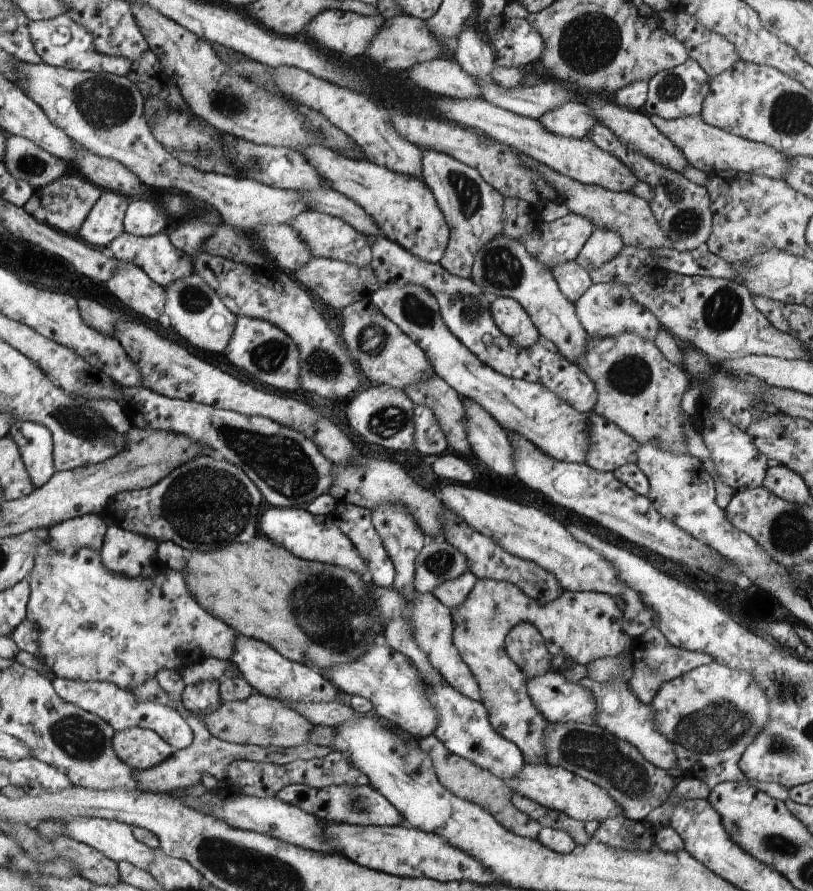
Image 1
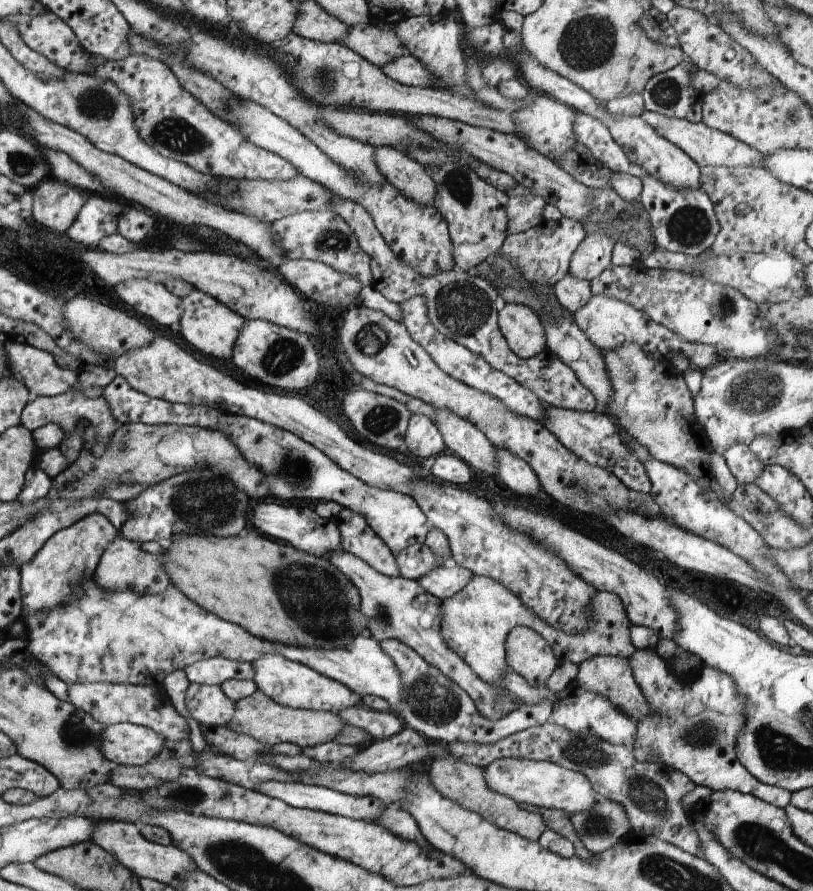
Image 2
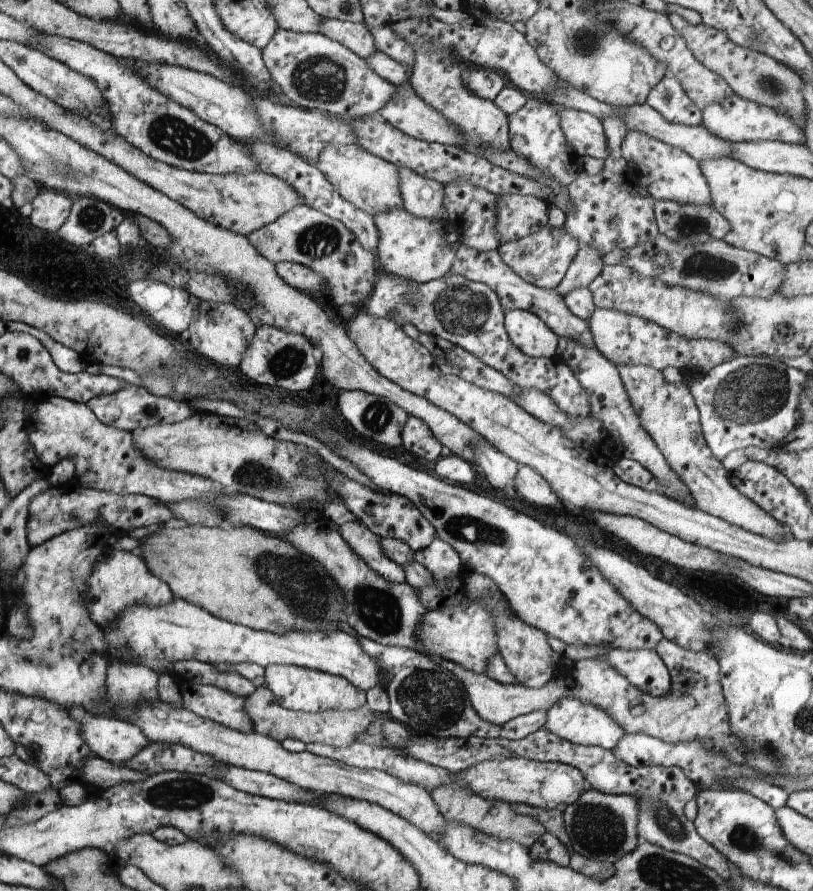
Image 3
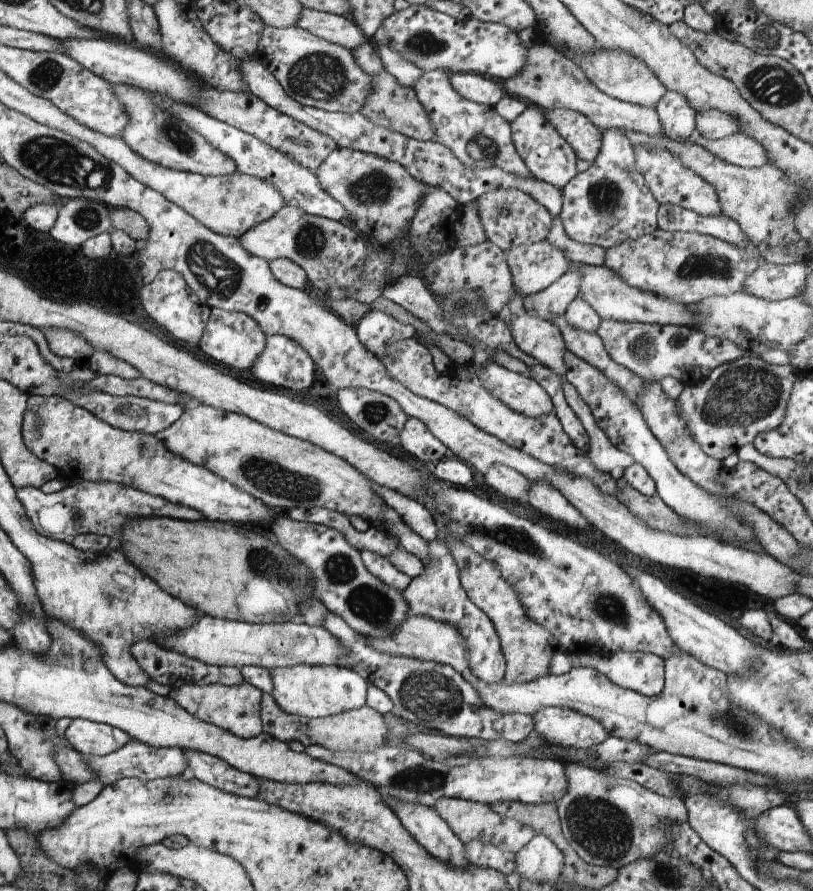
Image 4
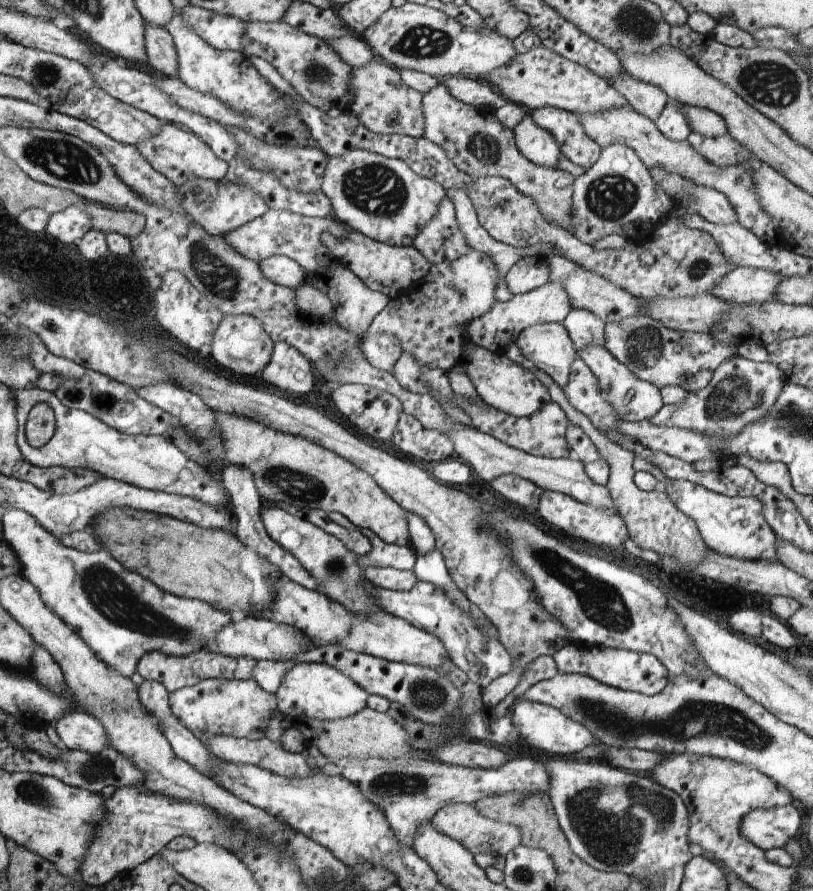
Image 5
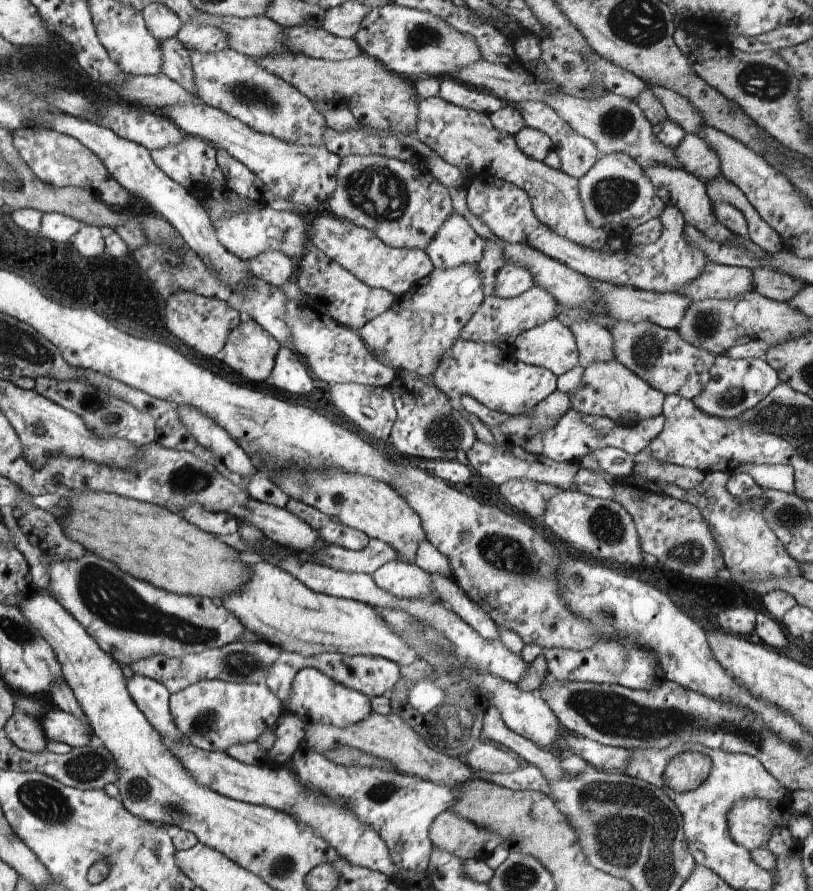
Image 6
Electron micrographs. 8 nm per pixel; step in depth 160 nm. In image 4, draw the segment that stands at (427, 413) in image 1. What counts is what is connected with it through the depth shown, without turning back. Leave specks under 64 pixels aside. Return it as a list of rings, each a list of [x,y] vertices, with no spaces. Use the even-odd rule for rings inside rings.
[[[407,417],[397,442],[401,448],[423,460],[423,462],[437,462],[444,459],[443,454],[447,447],[420,421],[413,417]]]

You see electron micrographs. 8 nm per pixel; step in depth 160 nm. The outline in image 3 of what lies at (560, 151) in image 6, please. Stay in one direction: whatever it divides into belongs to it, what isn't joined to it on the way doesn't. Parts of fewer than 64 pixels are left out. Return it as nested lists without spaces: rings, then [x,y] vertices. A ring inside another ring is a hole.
[[[559,109],[560,128],[565,140],[574,150],[574,156],[589,156],[605,162],[609,148],[601,122],[587,112]]]

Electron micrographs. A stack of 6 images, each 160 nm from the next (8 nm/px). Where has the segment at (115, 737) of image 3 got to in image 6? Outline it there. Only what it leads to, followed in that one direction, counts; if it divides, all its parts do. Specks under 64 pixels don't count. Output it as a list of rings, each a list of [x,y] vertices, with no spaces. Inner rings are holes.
[[[49,710],[38,718],[46,740],[64,742],[71,747],[84,747],[91,740],[92,731],[73,715],[64,711]]]

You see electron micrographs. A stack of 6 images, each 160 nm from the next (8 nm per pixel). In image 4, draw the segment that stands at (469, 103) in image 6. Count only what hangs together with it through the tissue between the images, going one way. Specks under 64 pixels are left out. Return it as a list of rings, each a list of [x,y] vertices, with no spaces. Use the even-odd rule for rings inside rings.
[[[455,72],[451,74],[451,84],[460,95],[469,101],[482,106],[495,107],[501,101],[503,92],[497,80],[483,78],[479,74],[471,72]]]

